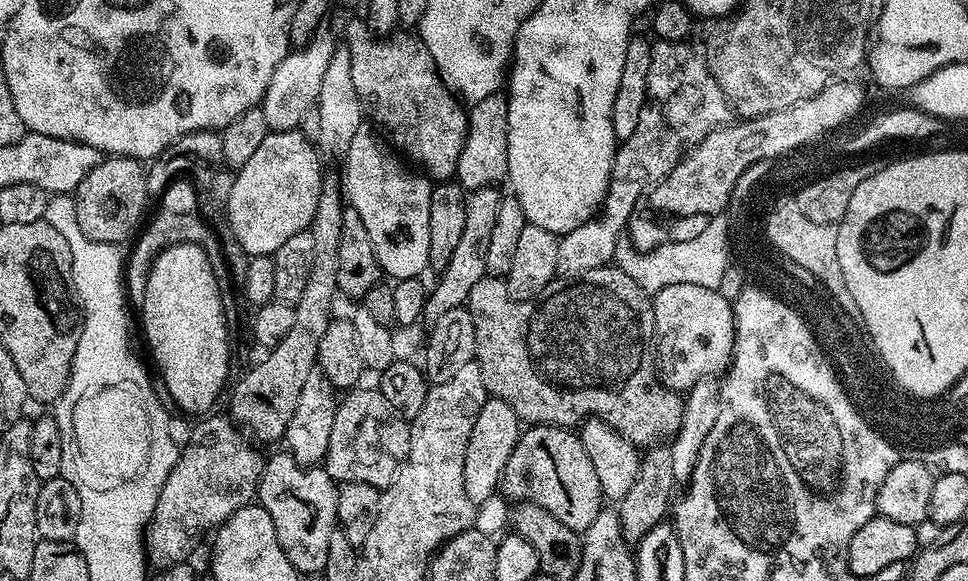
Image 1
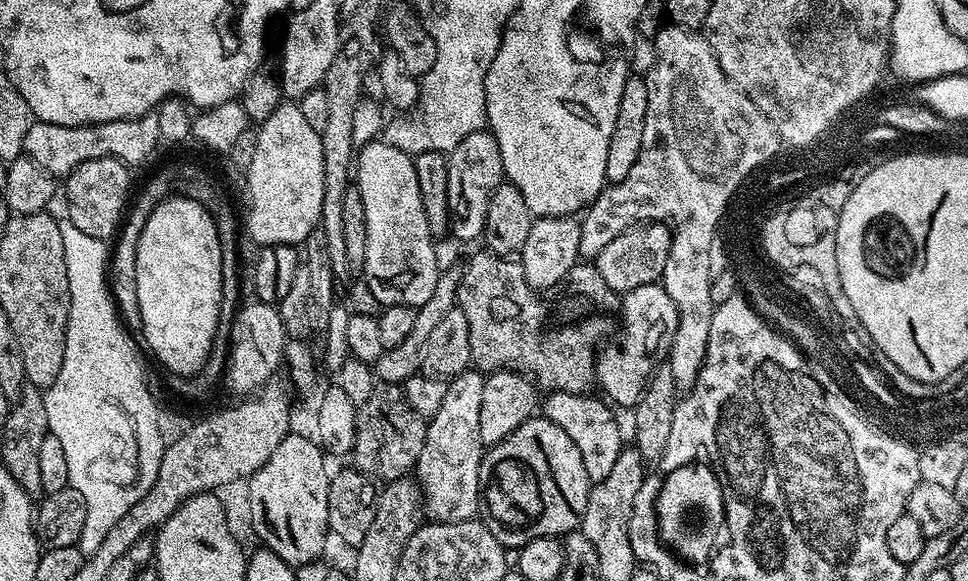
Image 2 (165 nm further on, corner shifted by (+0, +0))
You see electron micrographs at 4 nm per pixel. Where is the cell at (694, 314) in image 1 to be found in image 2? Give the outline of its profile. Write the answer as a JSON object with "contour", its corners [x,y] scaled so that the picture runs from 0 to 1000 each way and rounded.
{"contour":[[[685,487],[659,492],[644,504],[638,539],[640,587],[637,592],[625,590],[616,614],[616,661],[633,697],[642,695],[648,706],[656,704],[665,666],[674,652],[675,639],[679,632],[678,618],[691,611],[694,577],[697,575],[701,552],[702,542],[696,527],[696,513],[688,506]]]}

